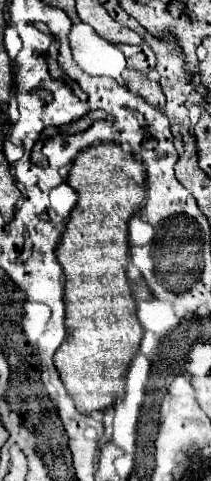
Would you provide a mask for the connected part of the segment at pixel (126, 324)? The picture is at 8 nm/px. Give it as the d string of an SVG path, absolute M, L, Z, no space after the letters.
M114 142L90 146L80 152L69 174L66 181L76 191L78 200L54 252L66 278L64 304L68 338L64 338L56 350L54 364L78 412L90 414L112 406L116 398L124 394L122 376L128 362L136 356L144 334L126 278L126 222L142 206L146 186L144 166Z

